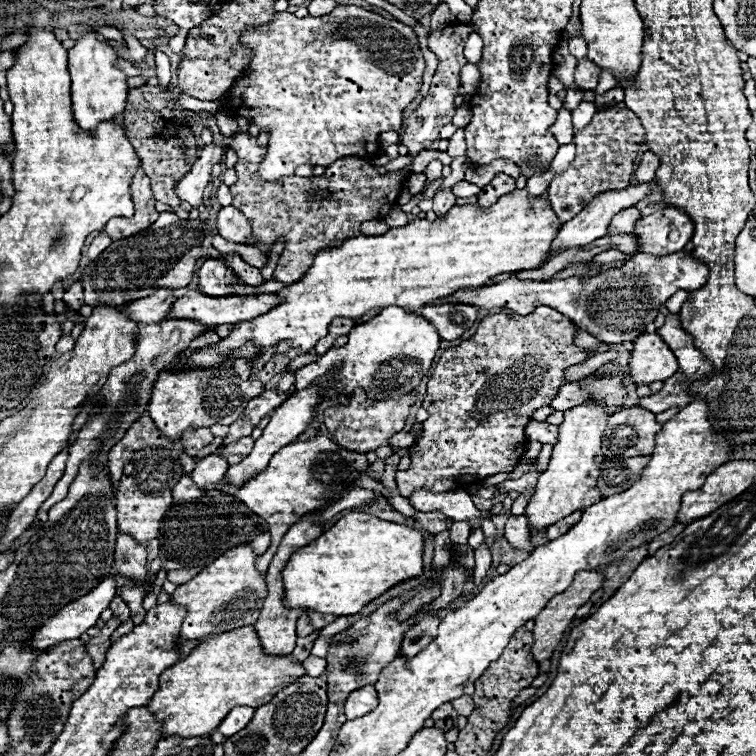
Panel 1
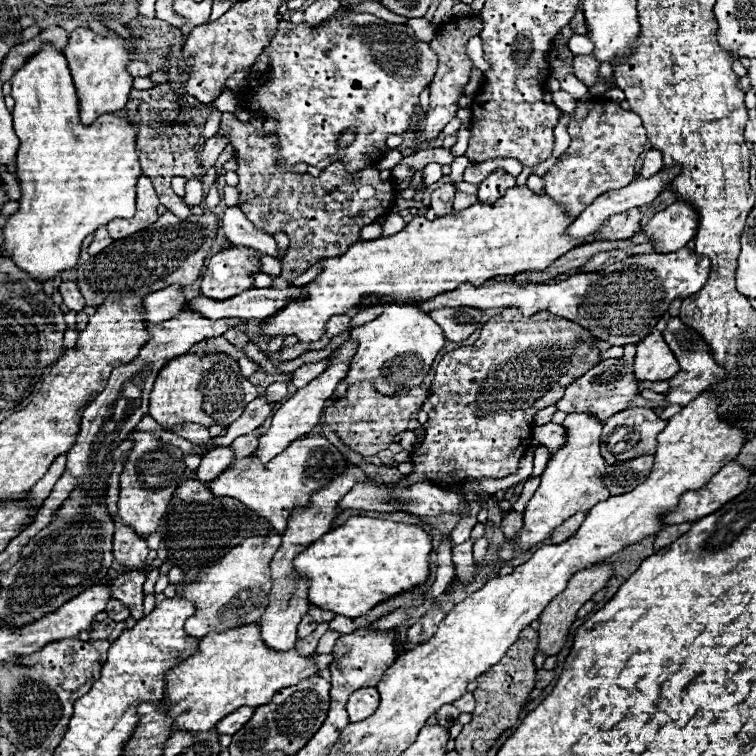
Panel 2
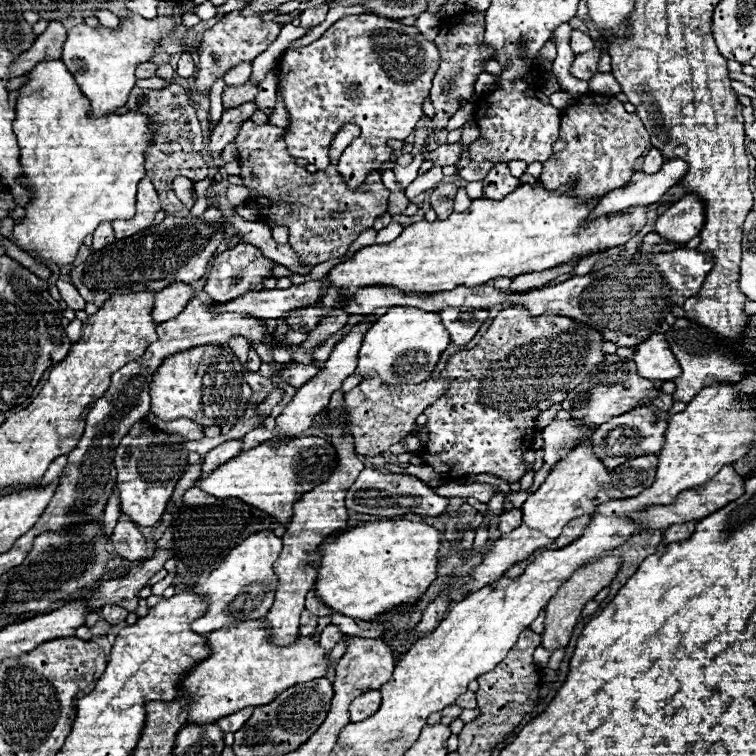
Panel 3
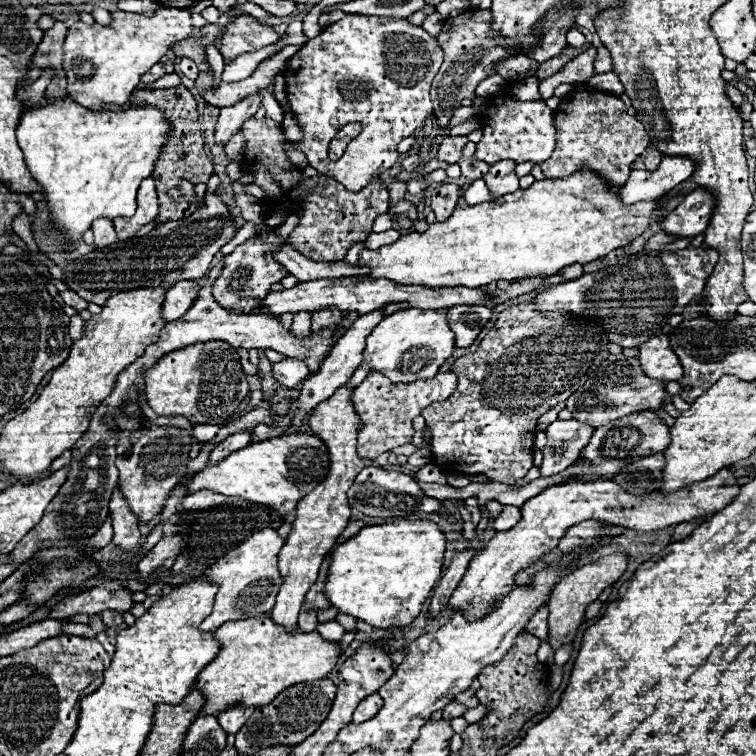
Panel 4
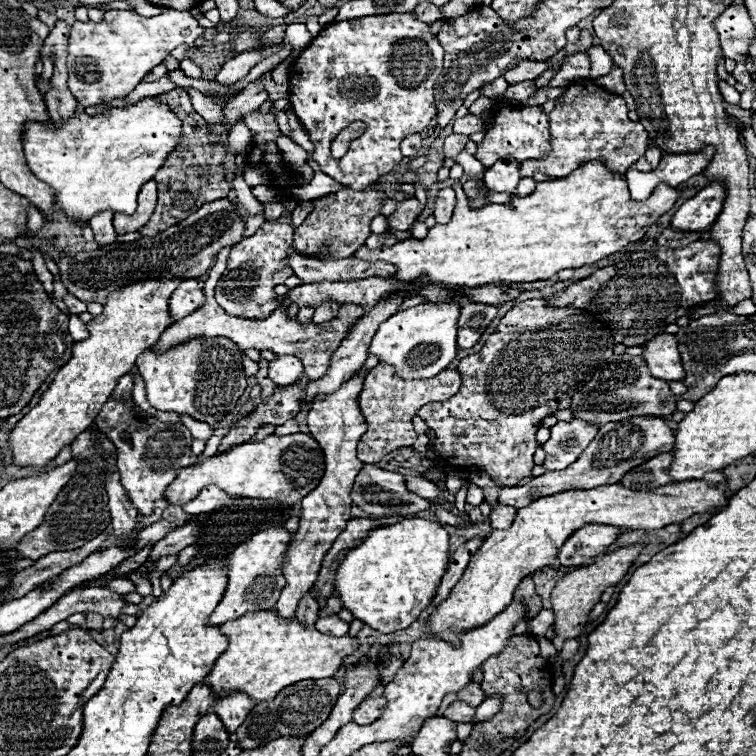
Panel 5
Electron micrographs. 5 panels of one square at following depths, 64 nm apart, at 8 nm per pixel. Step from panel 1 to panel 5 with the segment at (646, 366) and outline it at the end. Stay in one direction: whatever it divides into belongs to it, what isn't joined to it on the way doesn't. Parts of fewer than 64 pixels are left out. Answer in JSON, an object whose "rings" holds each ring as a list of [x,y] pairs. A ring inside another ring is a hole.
{"rings":[[[660,334],[644,344],[644,360],[650,366],[654,378],[666,382],[684,380],[684,366],[678,352],[678,340],[674,334]]]}

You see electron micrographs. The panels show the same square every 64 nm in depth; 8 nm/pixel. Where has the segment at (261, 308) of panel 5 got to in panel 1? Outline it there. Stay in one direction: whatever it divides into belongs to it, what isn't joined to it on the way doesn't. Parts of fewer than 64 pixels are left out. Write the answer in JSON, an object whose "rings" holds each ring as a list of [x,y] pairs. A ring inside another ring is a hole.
{"rings":[[[210,258],[206,260],[200,270],[198,270],[198,290],[206,296],[232,296],[236,294],[236,290],[232,288],[232,284],[244,284],[244,280],[222,260],[218,258]]]}

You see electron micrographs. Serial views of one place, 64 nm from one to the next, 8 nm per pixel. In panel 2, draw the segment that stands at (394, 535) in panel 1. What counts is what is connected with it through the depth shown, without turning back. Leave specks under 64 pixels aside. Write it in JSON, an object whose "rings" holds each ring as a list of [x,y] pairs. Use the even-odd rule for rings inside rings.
{"rings":[[[354,516],[296,556],[294,566],[302,576],[308,576],[308,600],[314,606],[358,618],[368,614],[376,604],[426,584],[432,550],[432,534],[420,526]]]}

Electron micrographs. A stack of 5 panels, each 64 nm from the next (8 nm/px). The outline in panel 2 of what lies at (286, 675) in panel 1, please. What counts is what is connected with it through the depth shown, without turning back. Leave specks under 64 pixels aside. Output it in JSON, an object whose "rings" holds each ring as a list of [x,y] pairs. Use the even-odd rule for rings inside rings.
{"rings":[[[252,622],[234,630],[206,634],[200,640],[200,652],[166,674],[166,696],[162,702],[168,704],[168,714],[176,720],[174,730],[206,732],[230,712],[242,706],[258,708],[268,704],[282,688],[316,674],[318,668],[312,656],[300,656],[294,648],[290,652],[266,648],[258,622]]]}

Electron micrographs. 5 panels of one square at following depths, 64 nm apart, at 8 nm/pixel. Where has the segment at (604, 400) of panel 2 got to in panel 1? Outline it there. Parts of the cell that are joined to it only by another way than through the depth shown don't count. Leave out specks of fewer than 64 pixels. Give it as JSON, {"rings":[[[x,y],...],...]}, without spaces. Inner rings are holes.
{"rings":[[[614,362],[602,364],[596,372],[578,382],[568,382],[560,388],[560,392],[552,400],[554,410],[566,412],[566,408],[574,408],[574,404],[586,404],[586,400],[598,400],[608,406],[610,414],[616,408],[622,408],[626,400],[624,378],[628,376],[628,368],[616,366]]]}

